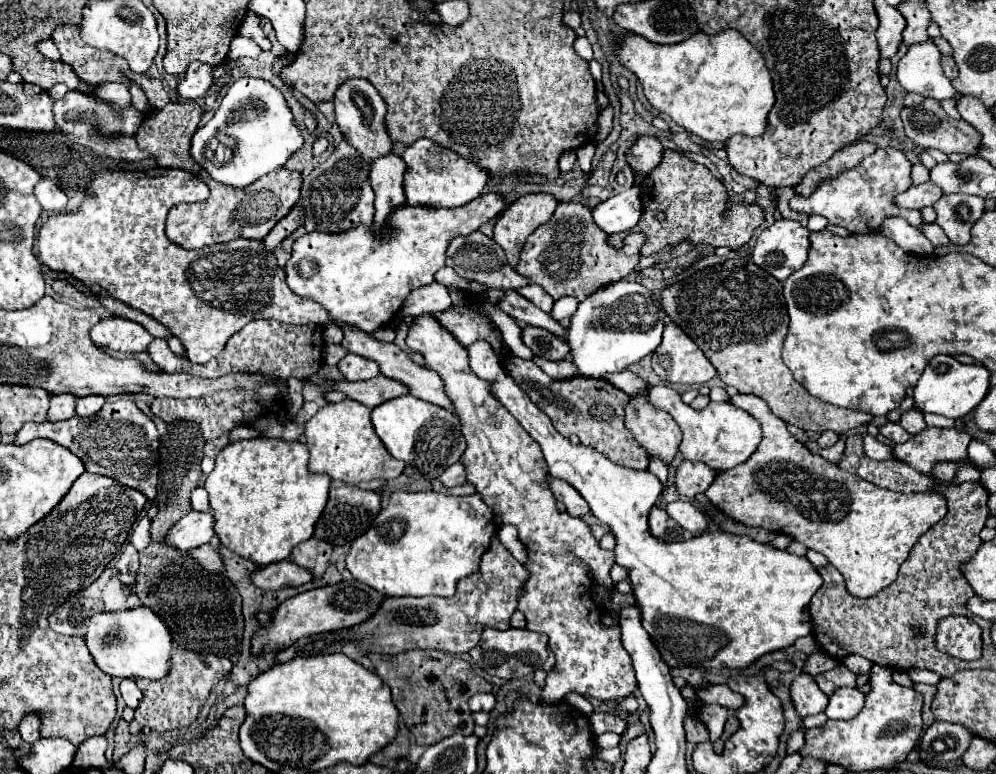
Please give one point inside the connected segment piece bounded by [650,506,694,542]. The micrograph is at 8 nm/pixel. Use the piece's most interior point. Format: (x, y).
(662, 527)

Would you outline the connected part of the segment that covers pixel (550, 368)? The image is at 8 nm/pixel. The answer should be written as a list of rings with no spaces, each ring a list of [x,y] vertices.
[[[534,358],[534,362],[540,366],[540,370],[544,370],[554,380],[566,380],[566,378],[578,376],[576,366],[572,366],[572,362],[568,362],[568,360],[550,362],[550,360],[544,360],[544,358]]]

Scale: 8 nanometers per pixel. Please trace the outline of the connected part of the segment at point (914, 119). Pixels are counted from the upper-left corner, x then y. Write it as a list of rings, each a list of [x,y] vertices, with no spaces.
[[[926,98],[924,102],[920,102],[918,106],[910,106],[910,108],[902,108],[902,122],[904,122],[904,130],[906,136],[918,144],[920,148],[928,150],[928,148],[938,148],[944,154],[952,154],[952,152],[960,152],[960,154],[978,154],[980,148],[980,134],[976,132],[976,128],[972,128],[968,122],[964,120],[952,120],[940,106],[938,100],[934,98]]]

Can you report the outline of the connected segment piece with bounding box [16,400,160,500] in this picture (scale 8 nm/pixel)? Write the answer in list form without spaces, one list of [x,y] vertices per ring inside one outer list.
[[[132,400],[106,402],[98,414],[88,418],[74,416],[64,422],[42,424],[26,422],[16,436],[16,444],[28,444],[34,438],[48,438],[60,446],[66,446],[84,462],[86,472],[110,476],[122,486],[140,490],[144,496],[148,496],[148,500],[154,500],[156,496],[160,436],[154,422],[142,414]]]

